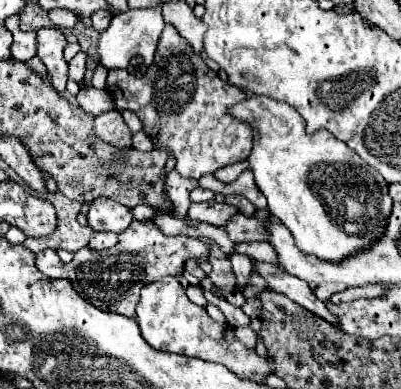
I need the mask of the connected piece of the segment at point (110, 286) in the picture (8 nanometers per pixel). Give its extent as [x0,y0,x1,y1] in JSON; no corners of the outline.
[35,219,211,319]

